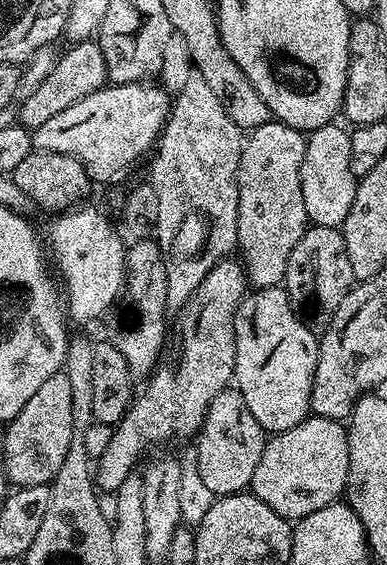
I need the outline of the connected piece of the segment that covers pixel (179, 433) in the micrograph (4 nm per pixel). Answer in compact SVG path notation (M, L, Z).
M237 259L221 261L199 283L195 295L180 310L181 317L181 354L177 357L177 365L158 364L157 368L149 374L144 382L145 390L138 392L129 404L129 410L123 415L123 419L115 426L111 435L111 444L103 455L95 461L95 484L98 490L109 489L115 491L123 479L138 468L141 456L148 445L161 445L164 441L181 441L184 437L196 438L201 431L201 425L207 415L207 407L219 391L230 388L234 380L233 368L235 367L235 319L237 308L247 296L247 282L245 270Z

